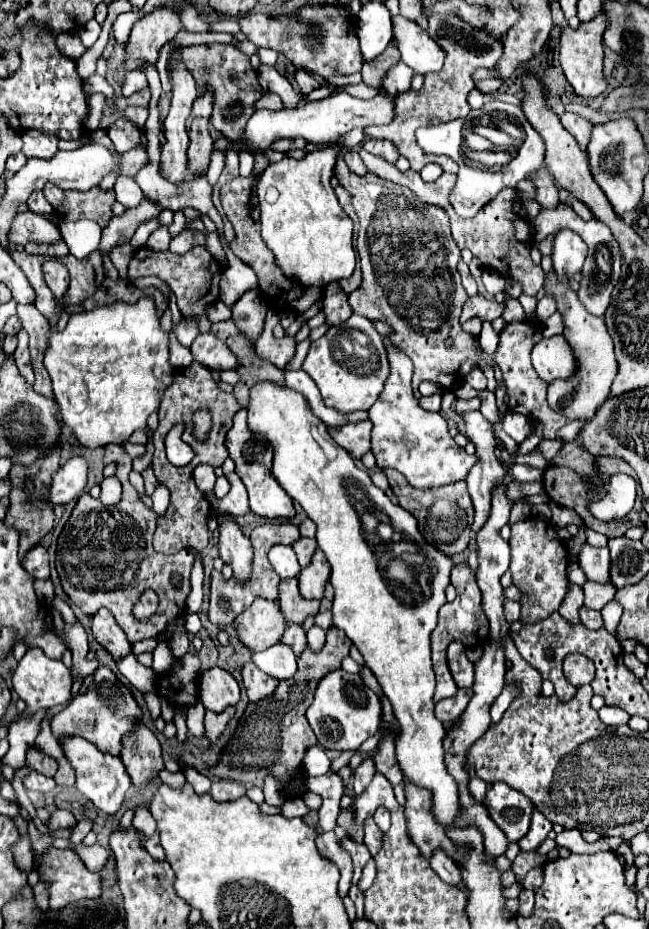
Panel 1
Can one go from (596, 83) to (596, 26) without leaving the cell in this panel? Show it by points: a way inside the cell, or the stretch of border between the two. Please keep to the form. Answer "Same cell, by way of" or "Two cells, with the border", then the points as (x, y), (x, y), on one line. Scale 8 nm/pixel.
Same cell, by way of (597, 56)

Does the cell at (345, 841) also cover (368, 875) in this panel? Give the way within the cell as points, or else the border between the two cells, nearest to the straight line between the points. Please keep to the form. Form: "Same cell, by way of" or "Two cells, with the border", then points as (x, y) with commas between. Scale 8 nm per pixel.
Two cells, with the border (357, 885), (358, 880), (360, 880), (361, 878), (364, 866), (366, 866), (366, 864), (371, 859), (373, 859)

